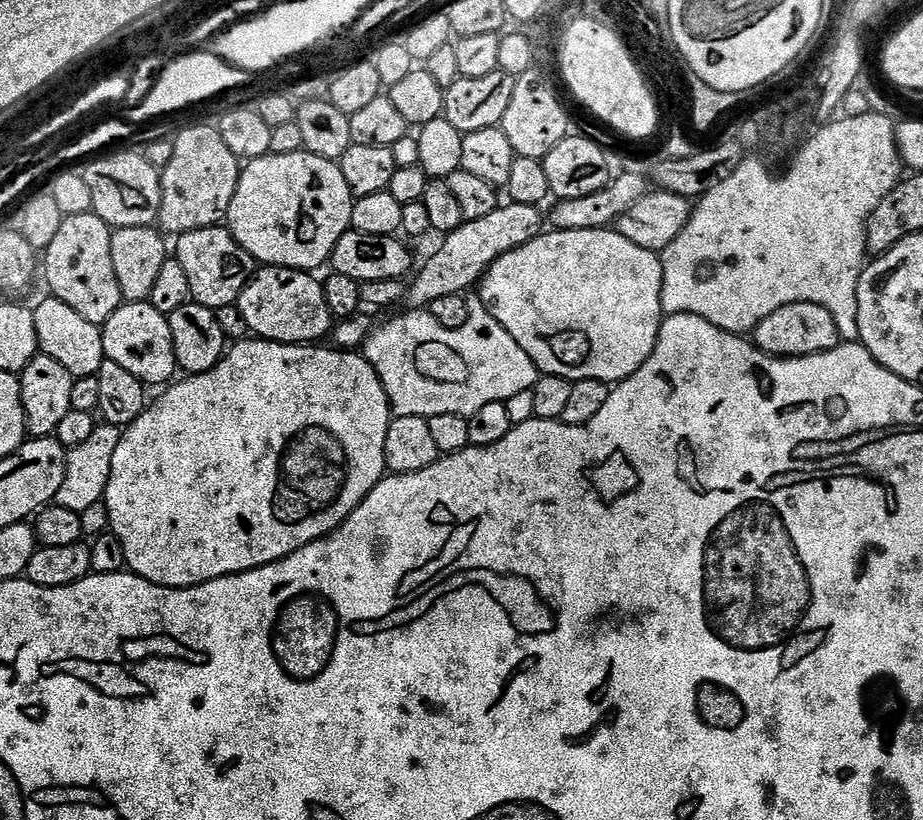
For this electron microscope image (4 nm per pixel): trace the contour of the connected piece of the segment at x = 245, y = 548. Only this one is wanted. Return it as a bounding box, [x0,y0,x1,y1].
[103,338,394,588]

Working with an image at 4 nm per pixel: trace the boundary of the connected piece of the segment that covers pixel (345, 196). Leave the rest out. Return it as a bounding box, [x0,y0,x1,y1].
[226,151,353,272]

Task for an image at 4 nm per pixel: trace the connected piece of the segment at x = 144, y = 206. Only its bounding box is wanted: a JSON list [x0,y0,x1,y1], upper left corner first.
[82,150,162,230]

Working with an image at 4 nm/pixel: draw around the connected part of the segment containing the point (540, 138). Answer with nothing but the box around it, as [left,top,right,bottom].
[498,70,570,160]

